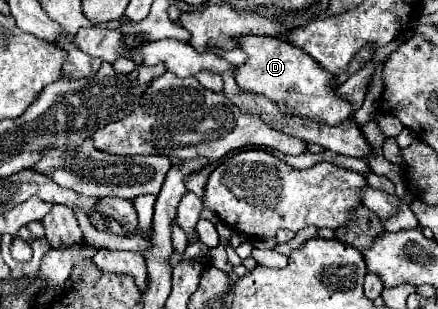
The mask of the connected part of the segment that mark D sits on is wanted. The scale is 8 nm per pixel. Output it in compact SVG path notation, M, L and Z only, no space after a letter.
M238 36L236 44L246 52L246 62L240 64L236 72L236 84L242 92L260 94L272 100L286 116L302 116L326 124L338 124L350 118L350 104L334 96L334 88L330 86L334 76L302 48L270 36Z

